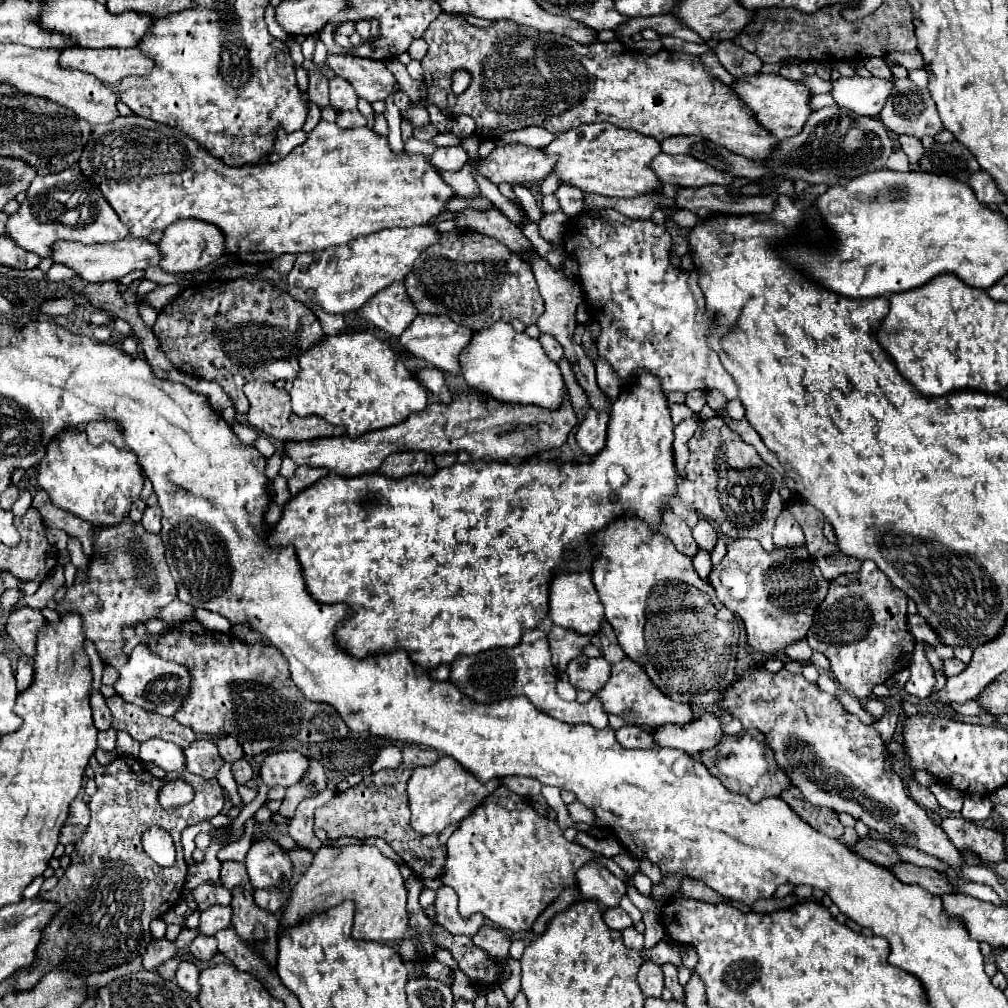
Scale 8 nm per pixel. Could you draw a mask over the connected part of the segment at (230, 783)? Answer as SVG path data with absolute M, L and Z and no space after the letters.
M224 763L224 767L218 769L216 779L218 779L218 783L230 793L232 803L234 803L234 805L240 805L242 799L240 799L240 795L238 795L238 783L234 783L234 777L232 777L232 771L230 771L230 765L228 765L228 763Z

